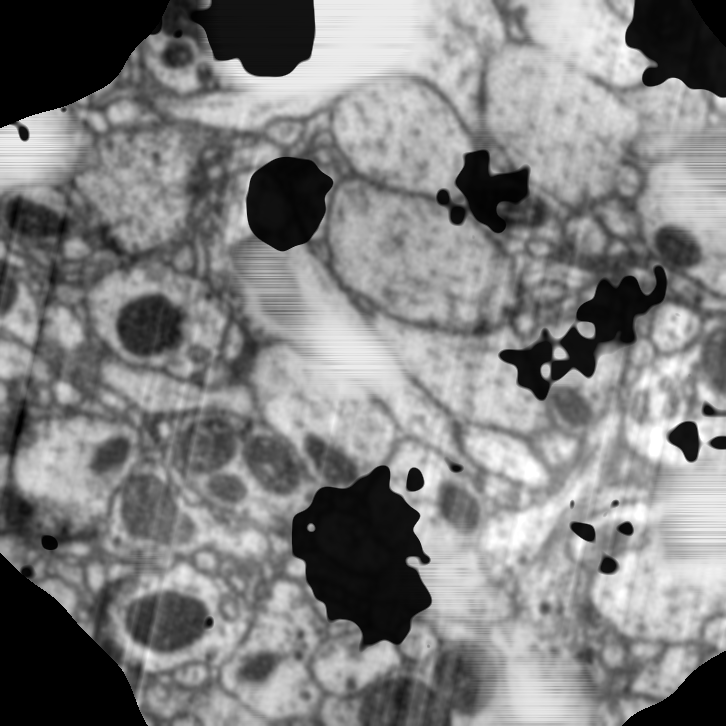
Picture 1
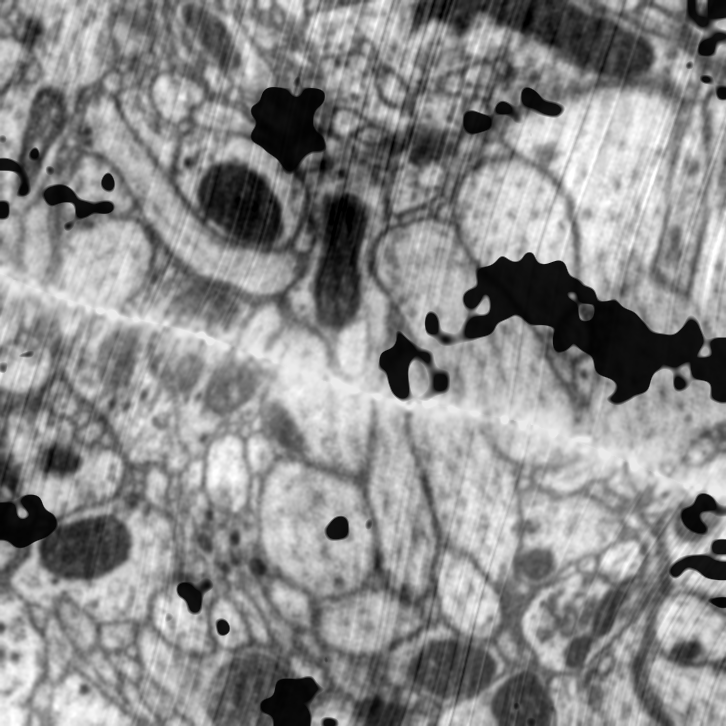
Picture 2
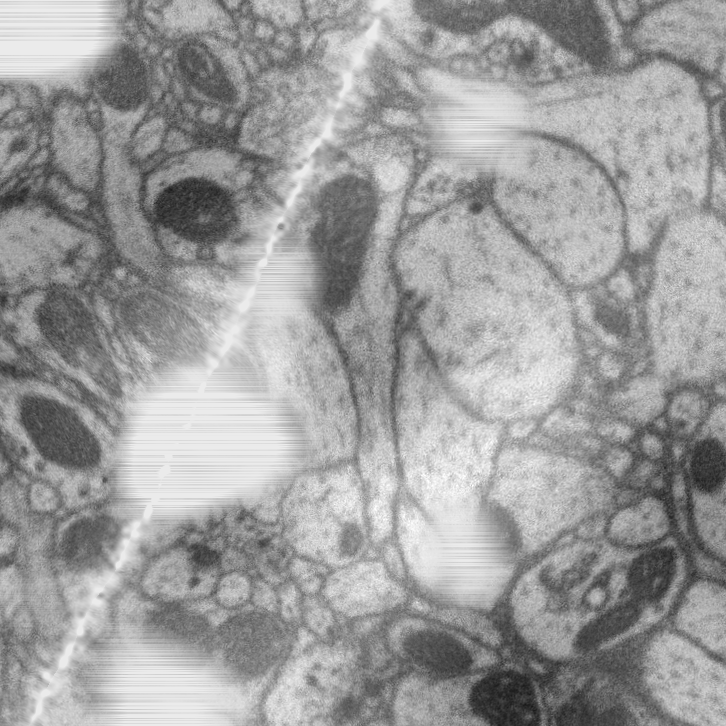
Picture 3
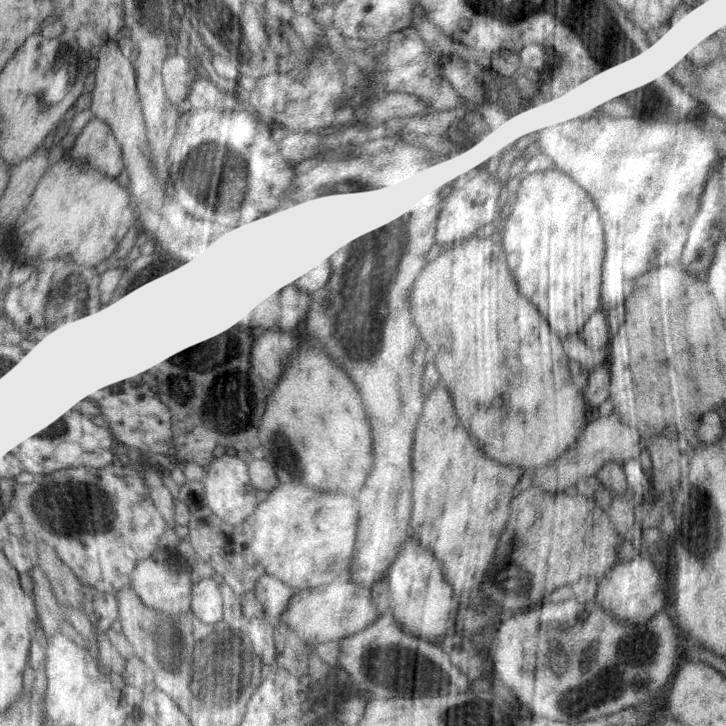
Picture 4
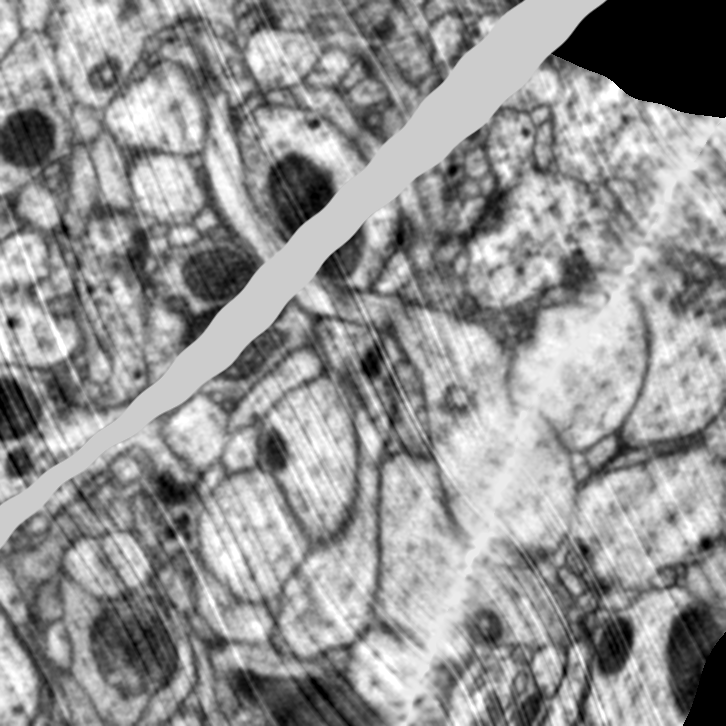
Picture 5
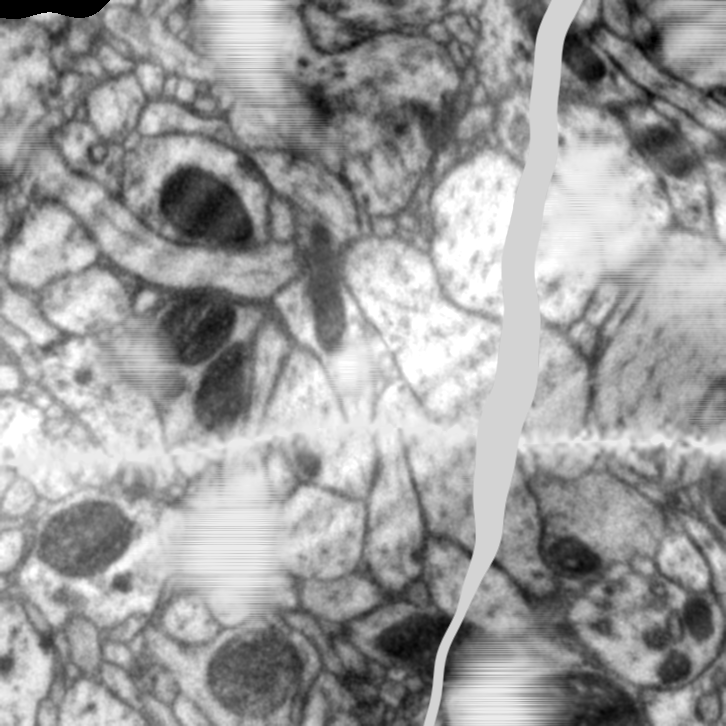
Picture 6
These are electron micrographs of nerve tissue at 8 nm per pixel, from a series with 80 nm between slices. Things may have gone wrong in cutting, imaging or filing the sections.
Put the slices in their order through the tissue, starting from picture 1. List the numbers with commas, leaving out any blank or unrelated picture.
1, 3, 4, 2, 6, 5

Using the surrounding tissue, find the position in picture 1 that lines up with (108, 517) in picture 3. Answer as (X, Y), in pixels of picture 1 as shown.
(248, 645)

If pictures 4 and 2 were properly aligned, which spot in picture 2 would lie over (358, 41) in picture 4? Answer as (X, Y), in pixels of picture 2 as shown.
(322, 60)

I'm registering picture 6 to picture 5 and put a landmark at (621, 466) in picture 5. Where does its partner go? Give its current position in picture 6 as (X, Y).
(634, 303)

